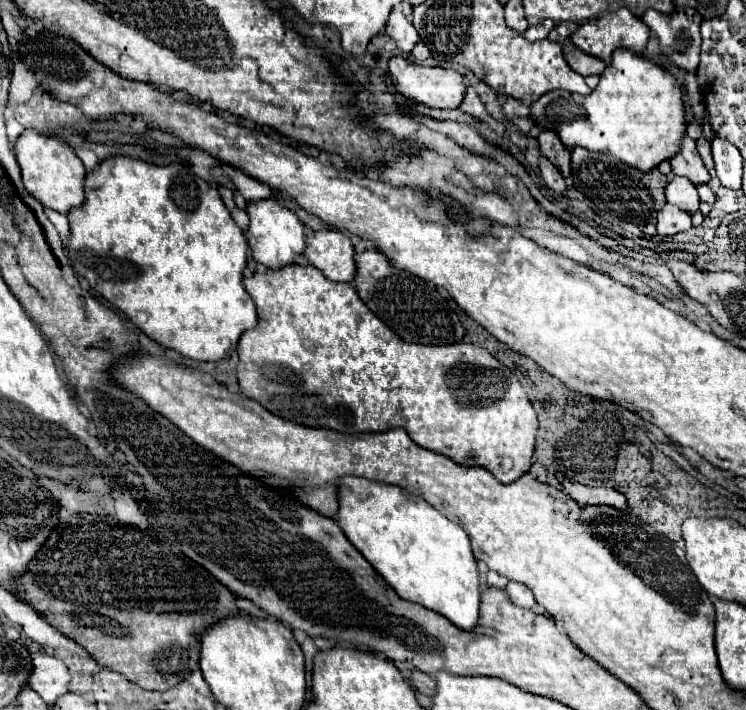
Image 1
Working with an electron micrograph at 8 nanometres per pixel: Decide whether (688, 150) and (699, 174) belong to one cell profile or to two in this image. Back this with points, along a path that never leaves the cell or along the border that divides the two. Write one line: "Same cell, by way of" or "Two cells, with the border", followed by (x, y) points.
Same cell, by way of (694, 162)

